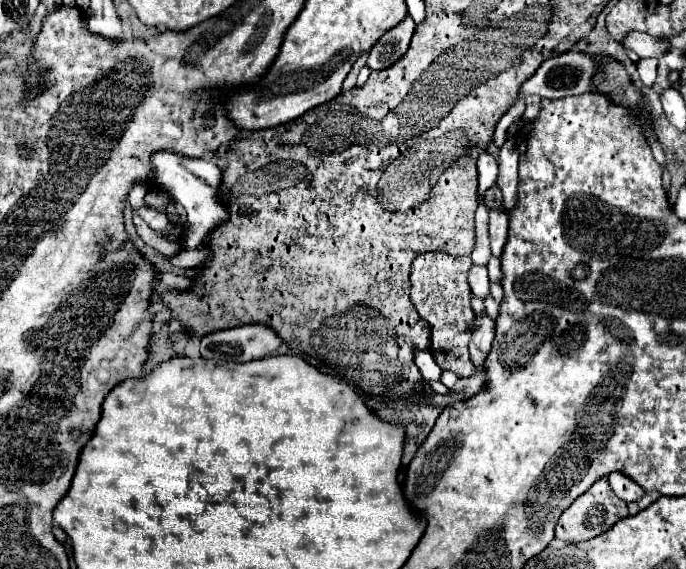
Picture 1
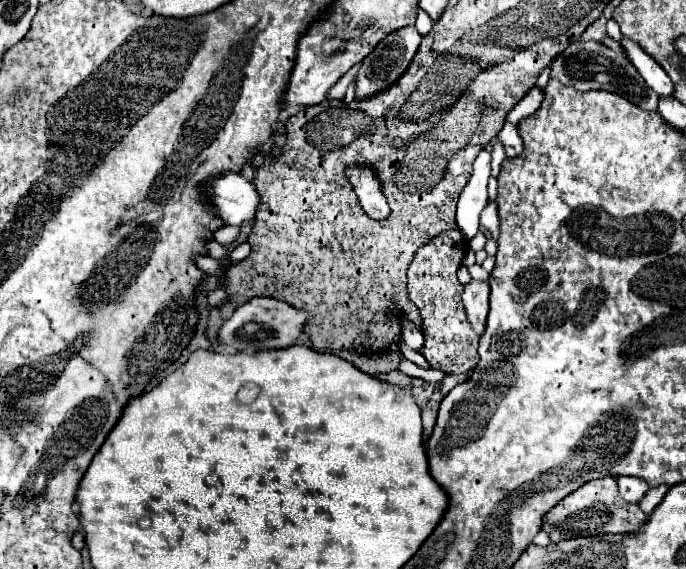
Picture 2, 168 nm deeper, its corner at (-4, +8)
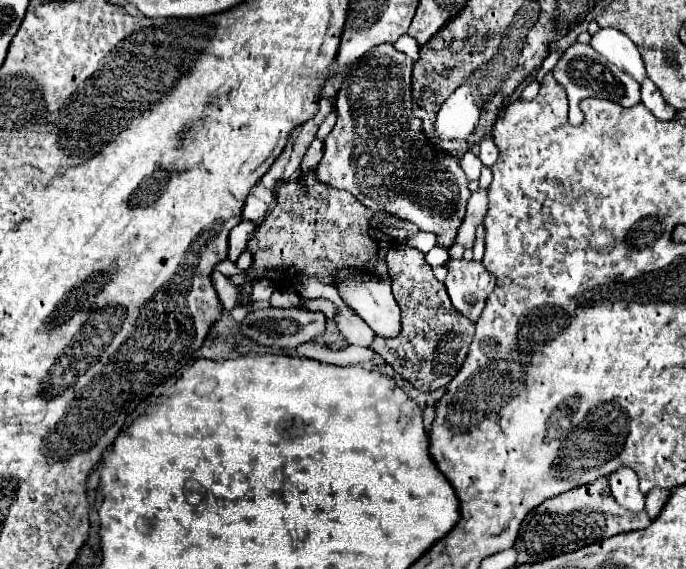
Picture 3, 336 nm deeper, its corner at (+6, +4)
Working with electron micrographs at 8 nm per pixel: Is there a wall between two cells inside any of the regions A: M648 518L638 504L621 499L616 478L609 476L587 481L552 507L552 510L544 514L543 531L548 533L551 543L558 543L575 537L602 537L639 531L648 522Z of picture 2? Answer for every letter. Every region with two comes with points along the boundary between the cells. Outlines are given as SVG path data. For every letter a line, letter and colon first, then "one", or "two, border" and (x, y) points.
A: one

